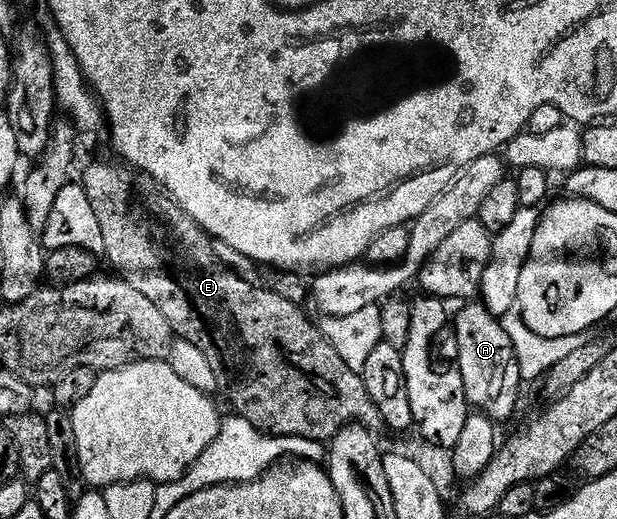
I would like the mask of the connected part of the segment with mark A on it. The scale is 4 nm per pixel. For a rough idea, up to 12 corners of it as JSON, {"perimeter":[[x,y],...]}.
{"perimeter":[[480,303],[454,313],[457,367],[492,422],[519,404],[513,342]]}

